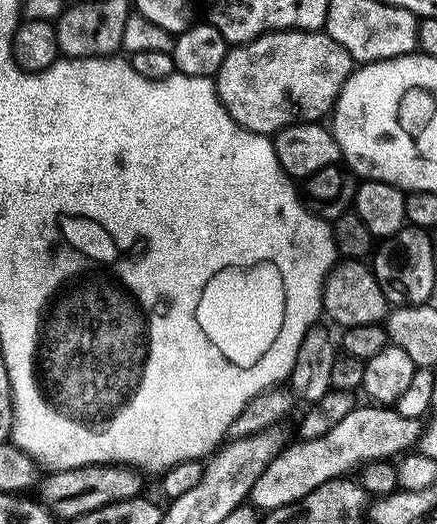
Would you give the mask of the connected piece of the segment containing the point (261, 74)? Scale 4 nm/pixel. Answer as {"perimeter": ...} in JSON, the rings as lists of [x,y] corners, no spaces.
{"perimeter":[[[323,30],[274,31],[259,35],[251,43],[233,46],[226,61],[222,61],[222,69],[214,76],[214,82],[216,95],[238,125],[255,135],[272,137],[283,127],[323,120],[336,106],[336,98],[353,70],[354,60],[350,53],[346,53],[346,49],[342,49],[342,45],[338,45],[338,41],[334,41]]]}

